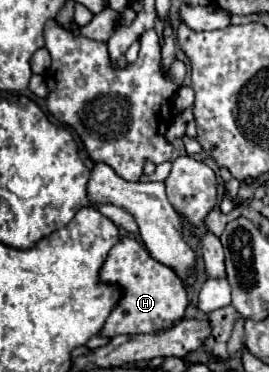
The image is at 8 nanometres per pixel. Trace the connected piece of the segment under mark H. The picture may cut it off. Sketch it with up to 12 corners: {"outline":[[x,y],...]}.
{"outline":[[121,236],[99,280],[121,290],[99,336],[155,334],[183,320],[175,272]]}

